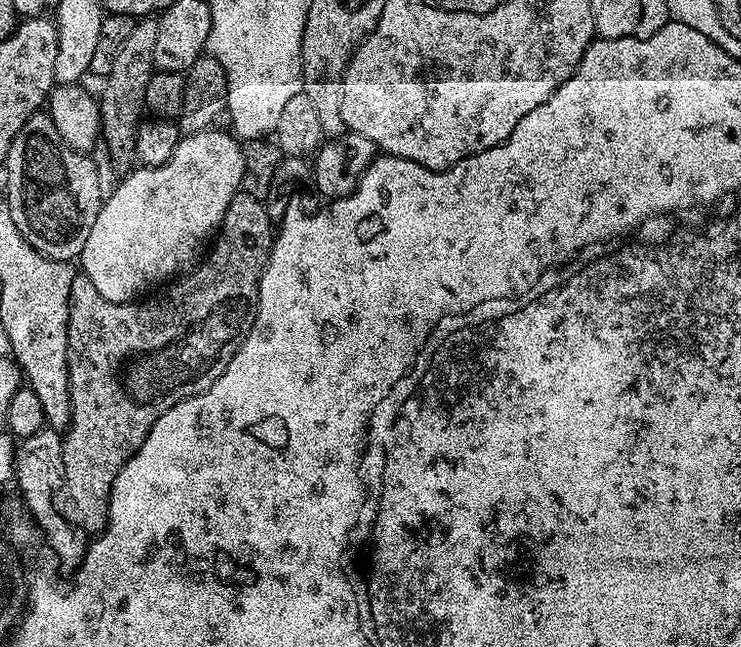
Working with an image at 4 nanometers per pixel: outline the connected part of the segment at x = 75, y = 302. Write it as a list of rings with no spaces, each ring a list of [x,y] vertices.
[[[241,190],[230,206],[226,206],[208,261],[201,268],[193,267],[185,280],[177,279],[177,284],[165,296],[149,304],[119,304],[102,298],[88,276],[77,274],[74,278],[72,302],[68,306],[70,406],[75,427],[84,428],[84,468],[88,472],[100,472],[100,485],[84,492],[88,509],[82,524],[89,533],[99,533],[107,524],[108,495],[112,493],[116,473],[140,449],[142,442],[146,442],[146,434],[150,434],[154,422],[158,422],[168,408],[178,406],[178,402],[205,392],[222,370],[226,370],[230,358],[238,354],[256,321],[260,279],[272,252],[273,239],[274,221],[267,216],[265,201]]]

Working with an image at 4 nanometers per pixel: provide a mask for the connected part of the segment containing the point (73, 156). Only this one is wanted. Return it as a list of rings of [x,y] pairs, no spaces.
[[[47,114],[30,117],[18,130],[8,151],[8,193],[6,199],[14,226],[43,256],[75,261],[102,203],[102,185],[96,160],[62,142],[62,134]]]

